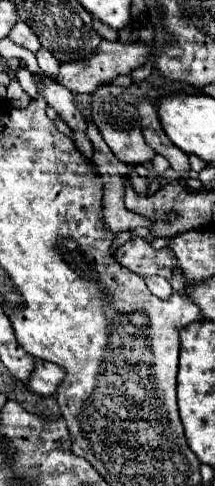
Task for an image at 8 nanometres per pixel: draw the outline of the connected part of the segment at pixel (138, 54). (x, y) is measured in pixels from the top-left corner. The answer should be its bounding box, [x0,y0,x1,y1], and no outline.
[57,40,149,94]

